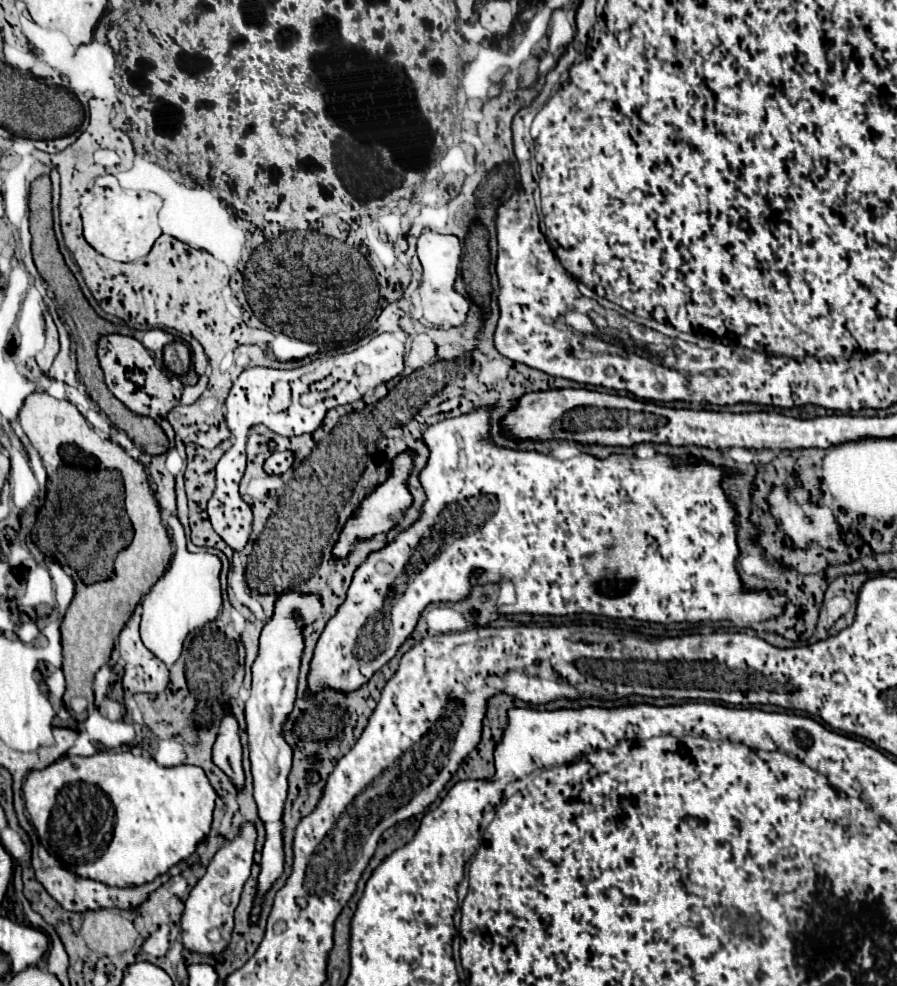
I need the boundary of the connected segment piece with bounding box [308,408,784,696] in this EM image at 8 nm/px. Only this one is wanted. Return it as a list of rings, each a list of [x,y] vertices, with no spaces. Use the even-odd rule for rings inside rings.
[[[476,410],[470,414],[462,414],[456,418],[442,420],[434,426],[430,426],[424,432],[424,442],[430,446],[430,460],[426,470],[420,472],[420,482],[426,490],[426,502],[422,508],[422,516],[416,524],[412,524],[410,530],[400,532],[398,538],[388,544],[380,552],[372,552],[368,560],[356,570],[354,580],[348,588],[346,602],[338,608],[336,616],[330,618],[326,624],[322,636],[318,638],[314,658],[310,662],[308,672],[308,696],[314,696],[322,690],[334,690],[340,694],[350,694],[362,684],[366,684],[376,670],[380,670],[402,646],[402,642],[412,634],[416,620],[420,612],[430,602],[456,602],[468,596],[470,586],[474,584],[488,584],[498,580],[510,580],[516,586],[516,604],[514,606],[500,606],[500,614],[548,614],[548,616],[566,616],[566,614],[600,614],[608,618],[636,618],[646,622],[700,622],[700,620],[734,620],[744,626],[750,626],[754,622],[760,622],[770,616],[778,616],[784,606],[784,596],[780,592],[760,592],[760,594],[744,594],[740,592],[740,580],[736,574],[736,558],[738,558],[738,544],[736,544],[736,528],[734,528],[734,510],[728,504],[720,480],[722,470],[700,464],[694,466],[694,458],[668,458],[662,454],[656,454],[652,460],[640,460],[636,456],[610,456],[606,460],[598,460],[594,456],[578,456],[572,460],[554,460],[546,458],[540,452],[518,452],[518,450],[506,450],[498,448],[492,442],[484,442],[484,436],[488,432],[488,414],[486,410]],[[476,568],[482,568],[484,572],[474,572]]]

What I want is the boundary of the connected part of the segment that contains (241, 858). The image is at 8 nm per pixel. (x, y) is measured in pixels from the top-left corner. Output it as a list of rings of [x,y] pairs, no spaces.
[[[244,824],[238,836],[228,846],[216,852],[216,856],[208,864],[206,874],[192,888],[190,898],[186,900],[186,910],[180,920],[180,944],[192,954],[220,956],[228,948],[232,926],[234,926],[232,914],[234,914],[234,908],[238,906],[242,886],[250,876],[254,842],[256,842],[254,824]]]

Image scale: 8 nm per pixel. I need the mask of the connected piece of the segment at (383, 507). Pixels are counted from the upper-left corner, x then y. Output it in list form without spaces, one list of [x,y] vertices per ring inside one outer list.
[[[408,448],[408,450],[404,450],[404,452],[400,452],[400,454],[396,454],[392,458],[392,464],[388,468],[386,480],[380,482],[360,502],[360,506],[348,518],[348,524],[344,524],[344,528],[340,530],[340,536],[338,536],[338,540],[336,540],[334,548],[332,548],[332,558],[344,560],[344,558],[348,558],[352,554],[356,542],[360,542],[360,540],[372,540],[378,534],[388,534],[396,526],[394,516],[404,516],[404,512],[412,506],[412,494],[408,490],[408,478],[410,478],[410,472],[414,468],[414,456],[416,456],[416,452]]]

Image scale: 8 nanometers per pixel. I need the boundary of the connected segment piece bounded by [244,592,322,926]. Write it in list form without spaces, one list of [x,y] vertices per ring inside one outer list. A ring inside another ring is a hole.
[[[284,592],[274,602],[274,614],[266,620],[260,634],[258,656],[252,664],[252,688],[250,698],[244,706],[246,716],[246,734],[250,744],[250,762],[254,776],[254,798],[258,804],[258,816],[264,822],[264,846],[262,846],[262,862],[256,884],[256,898],[252,904],[252,912],[248,918],[250,926],[256,926],[262,914],[262,904],[272,888],[272,884],[284,872],[284,802],[288,792],[288,772],[292,766],[292,748],[284,740],[284,724],[292,712],[296,698],[296,678],[304,652],[304,628],[312,624],[322,612],[320,596],[308,592]]]

